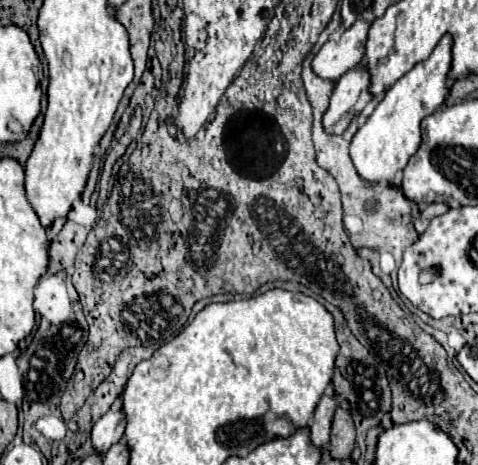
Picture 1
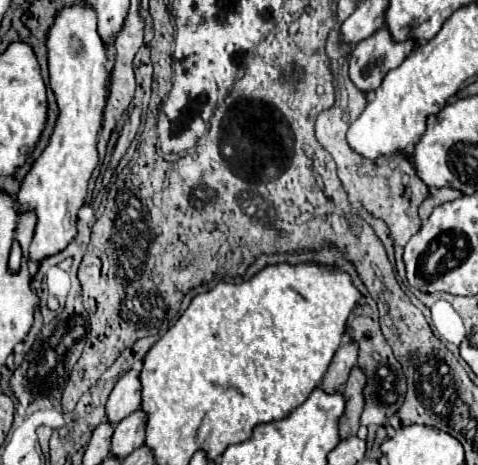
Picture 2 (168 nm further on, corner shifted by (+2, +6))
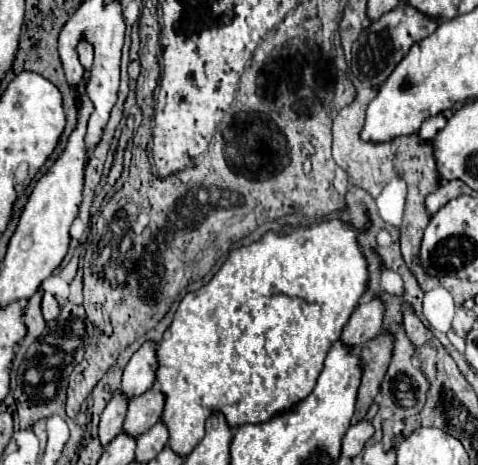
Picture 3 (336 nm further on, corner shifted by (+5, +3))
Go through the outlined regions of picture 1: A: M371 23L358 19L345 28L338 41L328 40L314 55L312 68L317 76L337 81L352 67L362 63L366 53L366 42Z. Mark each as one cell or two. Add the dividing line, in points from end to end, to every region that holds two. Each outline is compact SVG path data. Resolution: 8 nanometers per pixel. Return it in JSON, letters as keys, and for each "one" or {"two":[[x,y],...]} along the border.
{"A":"one"}

